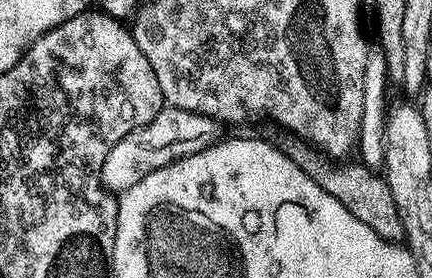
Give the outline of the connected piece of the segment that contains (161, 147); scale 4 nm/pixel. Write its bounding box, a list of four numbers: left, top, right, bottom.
[101,106,218,194]

